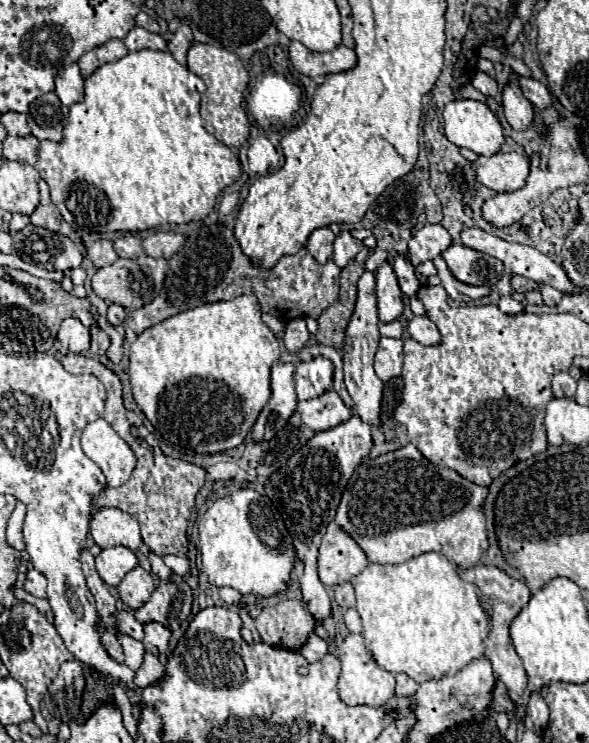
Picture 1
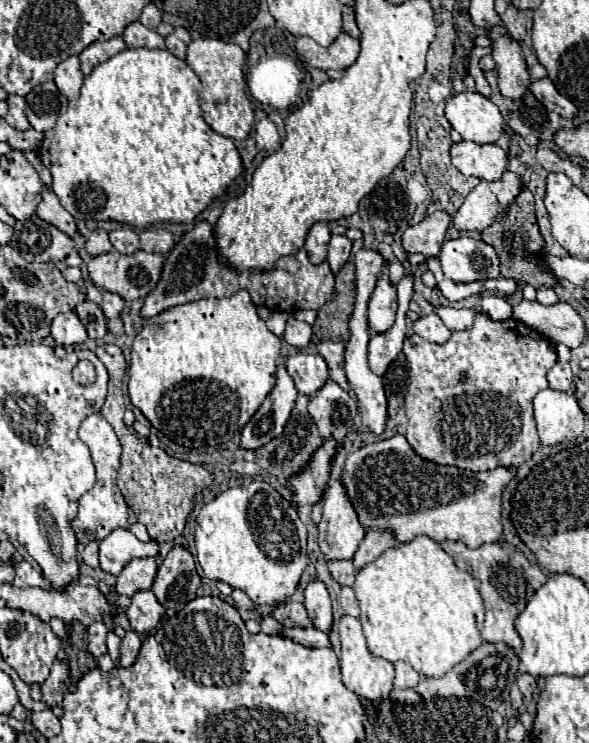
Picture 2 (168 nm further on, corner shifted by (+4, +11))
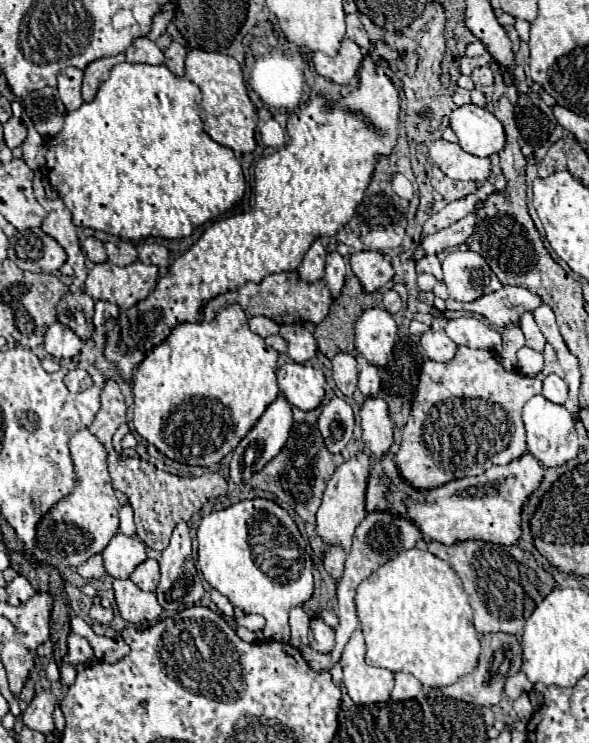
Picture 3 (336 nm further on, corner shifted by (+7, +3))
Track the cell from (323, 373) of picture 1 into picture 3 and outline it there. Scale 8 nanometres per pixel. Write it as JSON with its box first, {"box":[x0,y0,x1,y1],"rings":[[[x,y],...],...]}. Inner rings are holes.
{"box":[277,362,325,410],"rings":[[[289,362],[279,368],[277,384],[285,400],[299,410],[315,410],[325,400],[325,374],[309,362]]]}

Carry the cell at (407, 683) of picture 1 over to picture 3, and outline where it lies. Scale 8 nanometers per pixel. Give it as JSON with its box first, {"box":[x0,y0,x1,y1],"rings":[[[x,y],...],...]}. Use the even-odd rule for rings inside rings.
{"box":[391,672,421,700],"rings":[[[397,672],[395,674],[395,688],[391,692],[391,698],[393,700],[409,700],[409,698],[415,698],[419,692],[421,692],[421,682],[411,676],[411,674],[405,674],[405,672]]]}

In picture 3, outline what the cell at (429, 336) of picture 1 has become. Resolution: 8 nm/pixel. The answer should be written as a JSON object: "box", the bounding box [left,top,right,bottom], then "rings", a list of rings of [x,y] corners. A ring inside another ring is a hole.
{"box":[421,330,457,362],"rings":[[[429,330],[421,336],[421,346],[427,352],[427,356],[435,362],[449,362],[457,354],[457,344],[445,334]]]}

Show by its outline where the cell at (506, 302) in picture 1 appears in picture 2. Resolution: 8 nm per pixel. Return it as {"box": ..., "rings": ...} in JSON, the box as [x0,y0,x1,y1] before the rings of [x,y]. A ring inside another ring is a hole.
{"box":[480,294,512,320],"rings":[[[486,294],[482,298],[480,306],[492,320],[508,320],[508,318],[512,318],[512,304],[504,296]]]}

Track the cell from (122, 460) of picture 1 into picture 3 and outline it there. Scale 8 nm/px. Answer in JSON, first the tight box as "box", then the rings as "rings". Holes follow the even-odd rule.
{"box":[37,430,121,566],"rings":[[[79,430],[69,440],[69,450],[75,468],[75,488],[69,496],[59,500],[37,524],[37,544],[53,560],[65,566],[79,566],[85,564],[91,556],[101,554],[109,540],[117,534],[117,512],[121,504],[115,498],[103,444],[89,430]]]}

